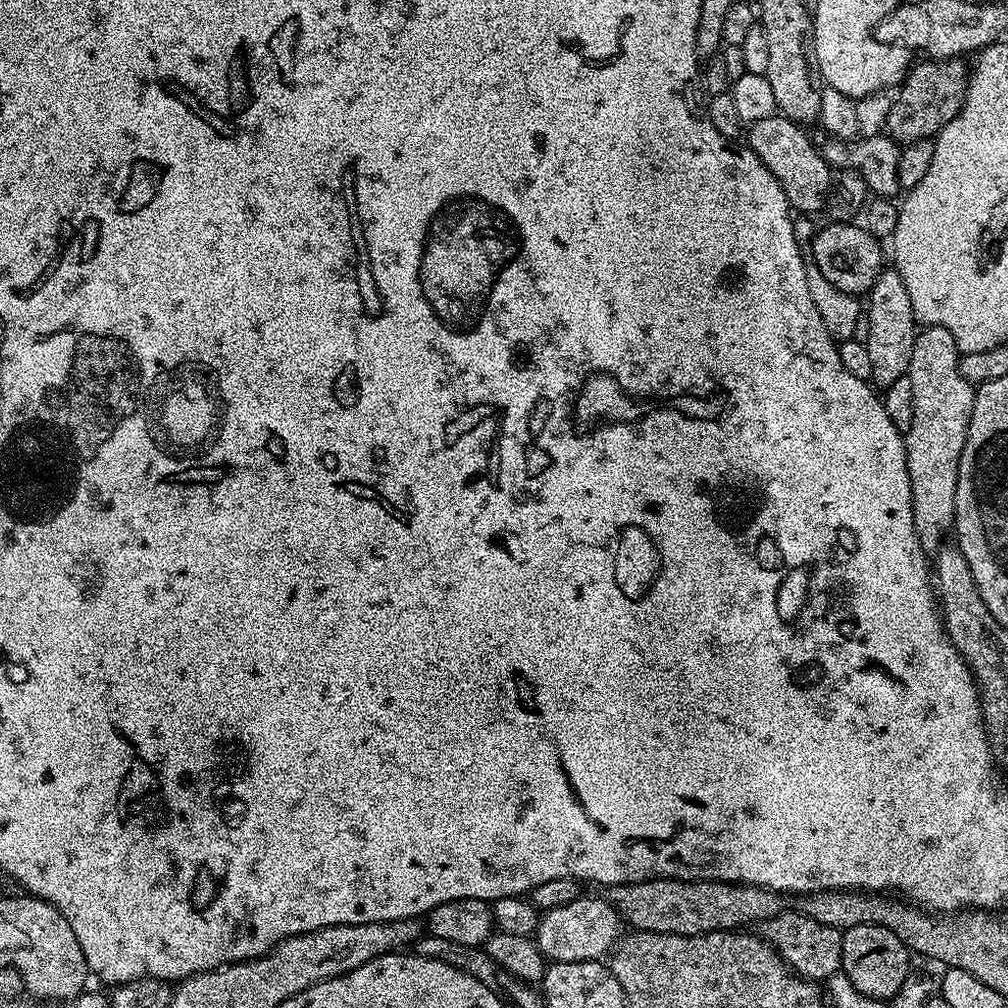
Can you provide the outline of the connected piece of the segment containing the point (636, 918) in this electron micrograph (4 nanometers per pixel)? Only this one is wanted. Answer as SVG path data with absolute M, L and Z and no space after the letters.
M643 880L637 884L614 884L607 892L606 899L616 907L621 921L625 925L633 924L631 927L638 932L701 936L703 932L744 930L749 927L747 924L759 925L782 910L782 896L779 892L753 884L727 884L721 880Z

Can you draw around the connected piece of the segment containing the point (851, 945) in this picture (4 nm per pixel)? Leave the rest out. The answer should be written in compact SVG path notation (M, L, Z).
M863 924L862 926L850 926L843 929L841 969L846 974L846 978L850 978L854 987L870 998L887 1002L896 996L898 990L902 990L902 986L910 978L908 967L912 964L911 959L913 960L910 949L902 942L902 938L898 938L898 934L894 934L886 926Z

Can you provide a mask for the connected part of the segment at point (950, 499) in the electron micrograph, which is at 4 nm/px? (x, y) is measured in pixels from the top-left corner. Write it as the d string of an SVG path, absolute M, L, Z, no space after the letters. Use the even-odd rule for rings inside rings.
M934 326L933 328L925 327L923 331L917 335L914 342L914 354L910 354L910 366L908 367L908 377L910 378L910 391L914 394L914 422L910 422L910 430L903 433L904 449L906 450L906 470L910 474L910 494L912 495L912 509L914 510L914 526L916 533L920 539L920 545L924 547L925 553L932 554L937 551L945 543L944 535L949 535L950 529L953 527L956 518L956 491L958 490L958 466L962 458L962 450L966 446L966 434L970 426L970 414L974 410L974 398L976 397L976 388L970 382L966 382L966 378L962 378L960 373L960 357L962 353L958 350L958 346L954 342L954 334L950 334L950 330L946 330L942 326Z

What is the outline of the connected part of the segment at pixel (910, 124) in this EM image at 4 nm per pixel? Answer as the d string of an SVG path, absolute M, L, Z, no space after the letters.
M928 58L925 61L925 64L917 63L909 71L908 75L904 77L890 106L886 132L887 135L891 136L901 146L935 137L962 110L964 99L968 93L970 68L967 63L964 65L965 61L963 59L949 58L946 60L938 60Z

